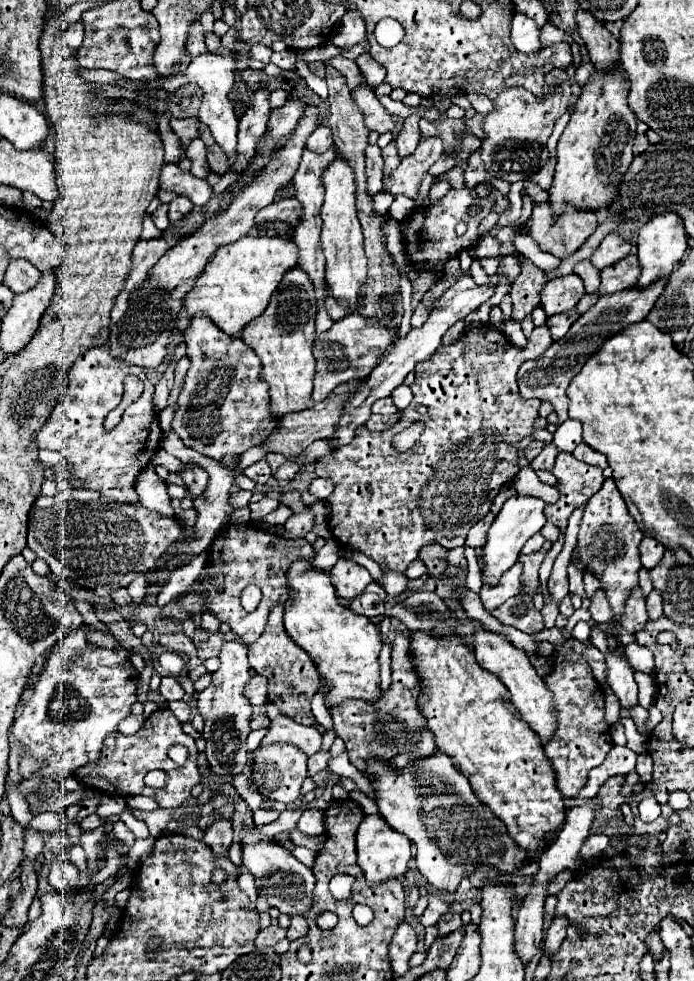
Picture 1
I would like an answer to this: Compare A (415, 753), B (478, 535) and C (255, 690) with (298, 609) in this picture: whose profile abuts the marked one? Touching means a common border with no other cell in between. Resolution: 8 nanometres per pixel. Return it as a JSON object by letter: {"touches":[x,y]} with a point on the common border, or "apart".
{"A":{"touches":[355,698]},"B":"apart","C":"apart"}

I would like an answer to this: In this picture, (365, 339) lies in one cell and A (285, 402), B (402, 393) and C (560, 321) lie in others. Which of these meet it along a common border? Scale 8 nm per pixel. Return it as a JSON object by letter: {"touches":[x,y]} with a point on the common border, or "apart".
{"A":{"touches":[315,370]},"B":"apart","C":"apart"}

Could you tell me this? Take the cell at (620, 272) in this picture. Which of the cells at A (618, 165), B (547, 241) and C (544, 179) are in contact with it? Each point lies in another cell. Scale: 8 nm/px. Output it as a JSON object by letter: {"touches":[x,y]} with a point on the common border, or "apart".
{"A":"apart","B":"apart","C":"apart"}

